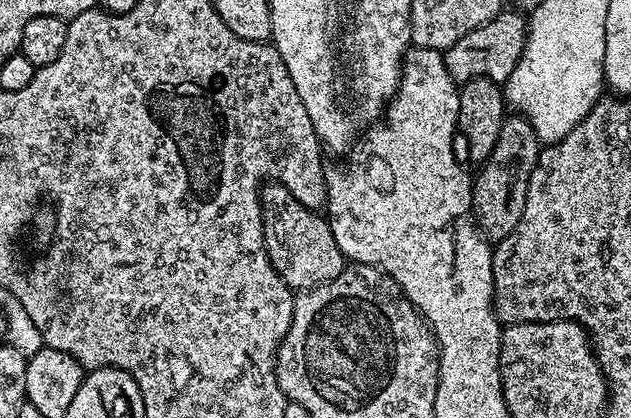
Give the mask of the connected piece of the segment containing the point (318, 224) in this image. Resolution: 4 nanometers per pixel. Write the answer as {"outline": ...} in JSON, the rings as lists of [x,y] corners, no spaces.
{"outline":[[[276,180],[261,185],[260,211],[264,221],[264,247],[270,256],[270,264],[293,291],[303,292],[342,273],[346,259],[334,240],[334,232],[330,232],[327,217],[320,215],[319,218],[292,193],[289,187]]]}

